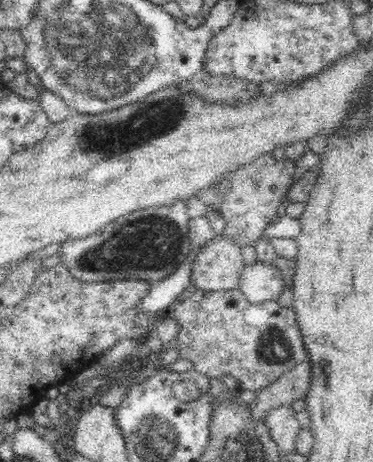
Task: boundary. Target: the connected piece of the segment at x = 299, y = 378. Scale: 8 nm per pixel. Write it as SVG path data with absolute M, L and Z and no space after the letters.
M303 361L295 368L283 372L275 382L257 390L257 402L249 403L249 410L256 420L264 420L264 415L271 409L289 405L291 402L305 398L311 386L311 363Z

